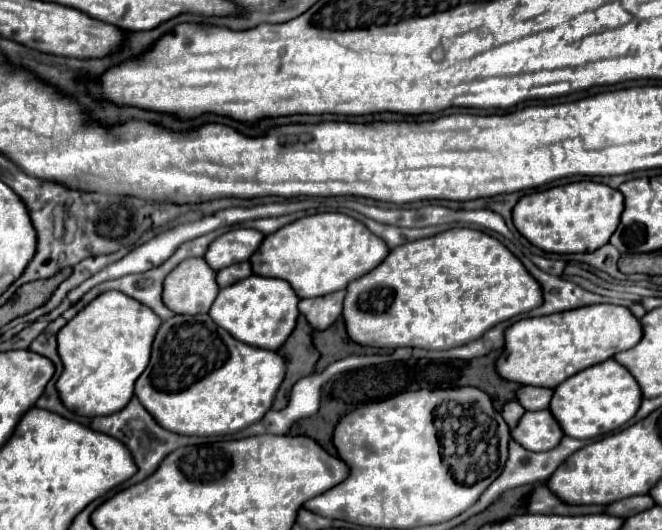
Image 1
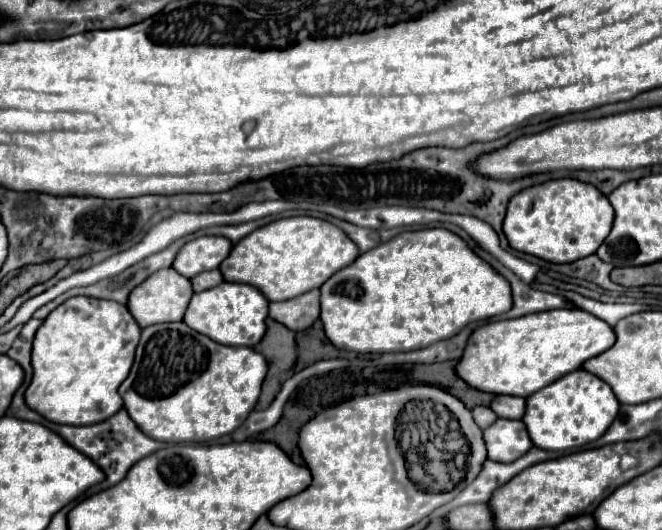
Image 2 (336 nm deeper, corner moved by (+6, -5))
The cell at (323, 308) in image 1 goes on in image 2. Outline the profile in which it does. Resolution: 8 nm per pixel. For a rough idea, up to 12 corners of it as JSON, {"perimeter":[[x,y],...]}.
{"perimeter":[[320,291],[270,303],[268,317],[306,331],[320,315]]}

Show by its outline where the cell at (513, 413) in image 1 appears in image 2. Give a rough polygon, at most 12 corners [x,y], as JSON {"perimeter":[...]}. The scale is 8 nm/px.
{"perimeter":[[472,407],[472,417],[480,429],[496,421],[490,407]]}

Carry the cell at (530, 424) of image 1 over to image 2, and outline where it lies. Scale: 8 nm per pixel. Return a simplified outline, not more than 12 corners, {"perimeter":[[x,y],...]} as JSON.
{"perimeter":[[496,419],[482,433],[488,457],[516,461],[532,447],[522,421]]}

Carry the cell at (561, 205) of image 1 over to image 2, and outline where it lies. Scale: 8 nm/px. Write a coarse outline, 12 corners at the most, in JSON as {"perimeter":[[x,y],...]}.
{"perimeter":[[592,183],[516,193],[512,249],[550,263],[592,255],[614,209]]}

